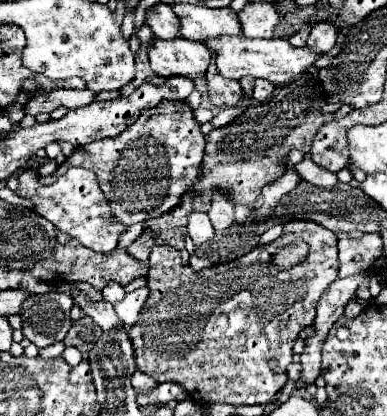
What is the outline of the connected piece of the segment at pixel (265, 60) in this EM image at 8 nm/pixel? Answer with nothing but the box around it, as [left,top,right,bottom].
[205,35,319,87]

